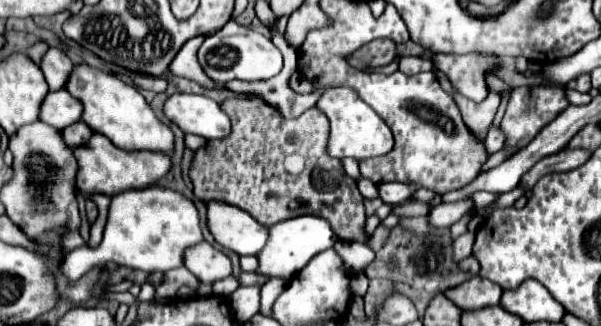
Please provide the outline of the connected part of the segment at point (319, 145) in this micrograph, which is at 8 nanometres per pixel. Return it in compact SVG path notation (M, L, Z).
M231 97L221 103L221 109L231 119L231 133L223 139L209 139L203 147L199 147L193 155L189 177L193 181L193 193L201 201L221 199L231 203L243 211L247 211L257 223L271 227L279 221L299 217L299 215L315 215L329 221L331 229L341 241L359 241L367 243L369 235L365 233L365 207L363 197L355 185L355 181L343 171L339 159L331 159L325 153L325 145L329 139L329 121L327 117L311 107L297 119L281 119L279 111L265 103L261 97L239 99Z

